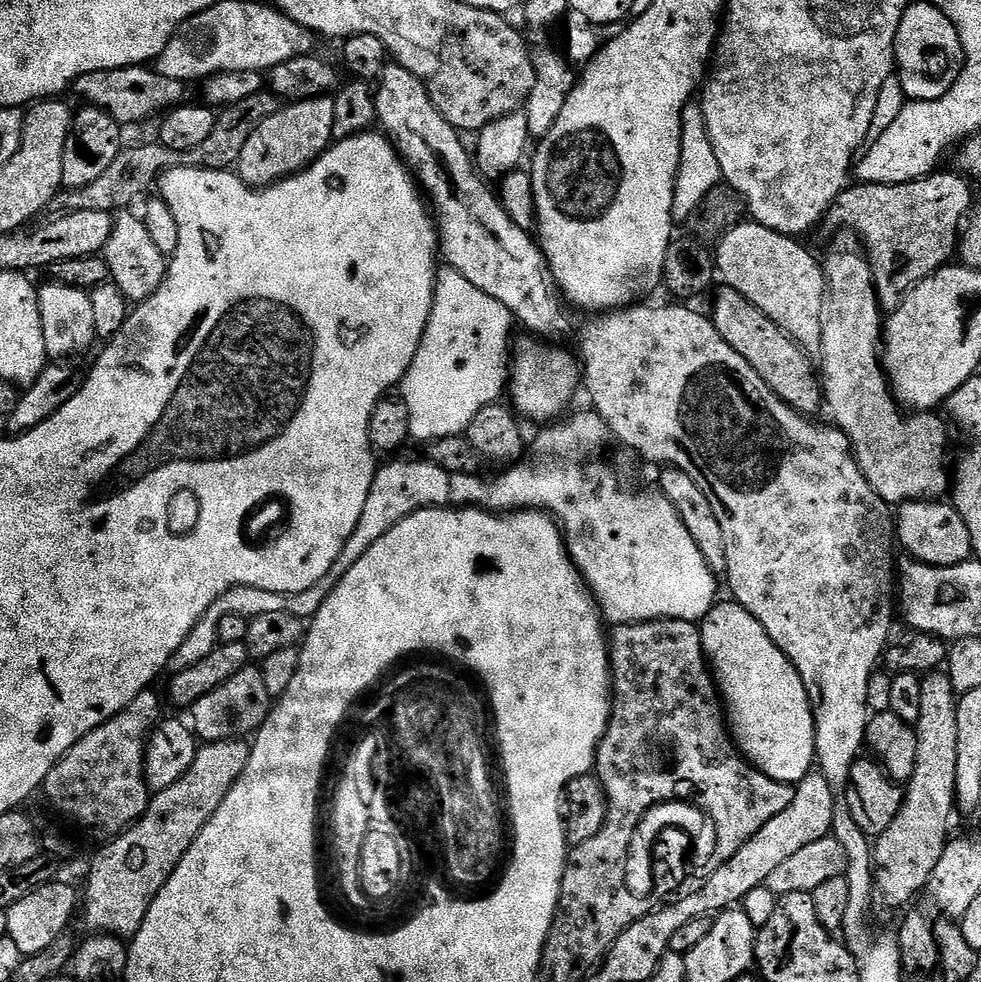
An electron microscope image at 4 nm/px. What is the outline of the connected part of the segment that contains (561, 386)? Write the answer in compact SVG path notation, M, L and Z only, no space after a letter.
M536 343L540 344L524 344L520 348L520 353L518 351L515 353L514 363L511 365L510 404L525 421L528 419L552 422L569 411L568 403L576 396L576 384L578 388L582 372L573 353L571 356L560 348L548 349L544 345L547 343Z

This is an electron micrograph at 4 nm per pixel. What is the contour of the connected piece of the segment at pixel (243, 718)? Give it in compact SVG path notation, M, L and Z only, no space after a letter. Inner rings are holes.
M247 666L234 674L224 685L210 691L205 697L199 698L190 707L192 728L201 741L235 740L244 735L255 733L268 717L274 707L274 698L266 690L263 671L256 666Z

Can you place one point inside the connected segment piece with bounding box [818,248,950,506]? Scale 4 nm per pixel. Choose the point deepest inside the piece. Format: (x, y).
(905, 458)

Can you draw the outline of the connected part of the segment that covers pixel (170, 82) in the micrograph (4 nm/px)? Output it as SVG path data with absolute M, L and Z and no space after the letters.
M137 66L82 74L82 78L76 80L74 92L84 99L85 105L100 108L122 126L128 126L128 124L140 124L151 116L163 117L172 109L180 107L186 100L184 88L186 84L183 80L166 78L152 66Z

